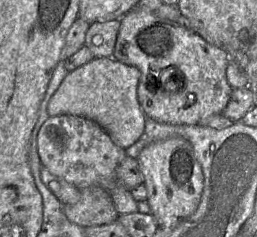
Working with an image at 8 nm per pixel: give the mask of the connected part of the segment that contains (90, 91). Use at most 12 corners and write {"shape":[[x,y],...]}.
{"shape":[[95,58],[69,72],[49,116],[99,124],[126,150],[143,135],[140,71]]}

